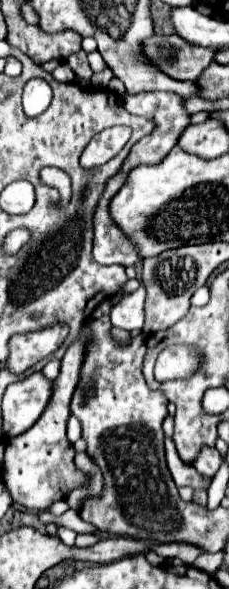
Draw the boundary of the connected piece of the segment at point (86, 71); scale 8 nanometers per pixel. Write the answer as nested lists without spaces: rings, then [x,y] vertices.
[[[80,50],[78,54],[72,54],[72,56],[68,58],[68,66],[74,70],[74,74],[76,74],[78,80],[86,80],[86,82],[92,80],[92,74],[94,74],[94,72],[92,72],[90,66],[88,66],[86,52],[84,52],[84,50]]]

